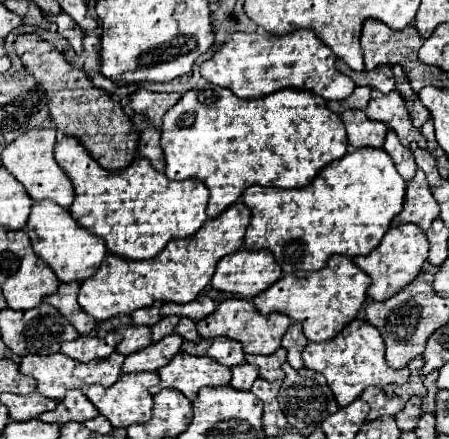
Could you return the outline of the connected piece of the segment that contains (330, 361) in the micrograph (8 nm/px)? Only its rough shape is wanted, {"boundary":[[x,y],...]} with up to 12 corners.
{"boundary":[[355,318],[335,338],[309,342],[337,404],[367,386],[403,384],[409,368],[385,362],[379,330]]}

